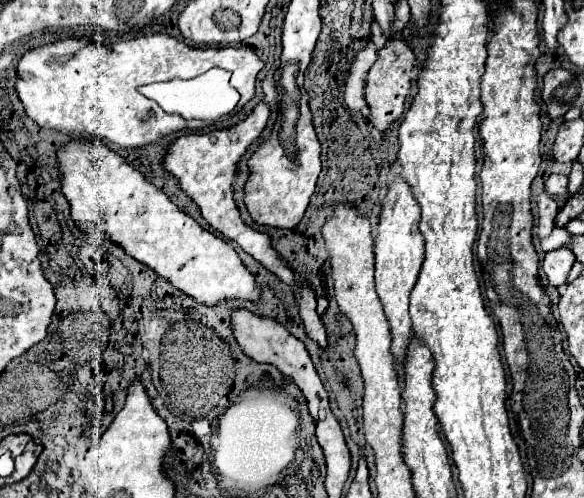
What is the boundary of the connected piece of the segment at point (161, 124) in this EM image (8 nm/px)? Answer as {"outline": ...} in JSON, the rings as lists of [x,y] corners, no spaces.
{"outline":[[[166,33],[120,41],[112,47],[86,39],[64,39],[28,51],[20,59],[16,91],[28,117],[40,127],[66,133],[74,139],[92,135],[122,149],[138,149],[188,127],[180,115],[164,115],[156,103],[138,93],[138,87],[156,83],[156,79],[200,75],[200,71],[208,71],[208,67],[232,71],[232,87],[236,87],[244,103],[248,103],[256,95],[256,79],[264,69],[264,61],[252,49],[194,49]]]}

